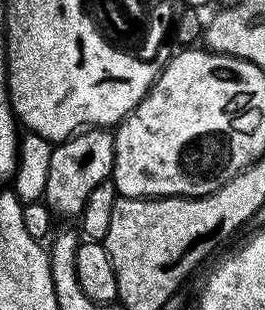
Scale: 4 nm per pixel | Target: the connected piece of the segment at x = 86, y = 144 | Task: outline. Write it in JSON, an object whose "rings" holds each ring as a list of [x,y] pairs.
{"rings":[[[85,128],[53,145],[50,156],[50,173],[46,176],[43,201],[52,208],[53,215],[72,218],[83,215],[86,200],[98,184],[109,181],[116,155],[116,135],[108,128]]]}

